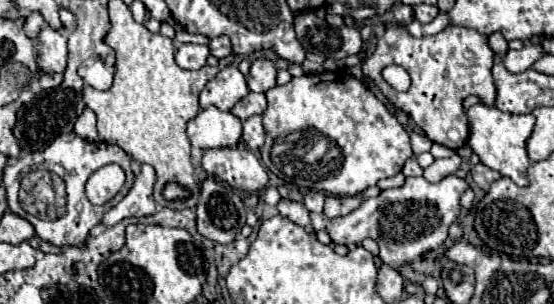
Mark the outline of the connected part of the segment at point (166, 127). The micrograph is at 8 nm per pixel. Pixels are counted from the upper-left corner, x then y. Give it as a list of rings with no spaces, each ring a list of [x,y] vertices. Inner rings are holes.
[[[131,20],[131,24],[127,24],[121,30],[115,30],[113,34],[109,34],[109,42],[107,42],[115,54],[117,54],[117,64],[115,64],[115,80],[113,86],[105,92],[99,92],[85,86],[82,91],[82,98],[85,104],[97,114],[97,130],[99,130],[99,138],[107,144],[117,144],[119,148],[123,148],[133,160],[141,162],[141,164],[149,164],[155,168],[157,172],[157,182],[155,182],[155,190],[153,190],[153,198],[157,204],[165,206],[165,208],[173,208],[173,210],[183,210],[183,208],[195,208],[197,198],[199,198],[199,186],[193,180],[193,164],[191,164],[191,144],[185,132],[185,124],[197,116],[199,112],[199,100],[197,96],[201,94],[201,88],[205,88],[205,84],[209,80],[213,80],[213,76],[219,72],[219,68],[211,68],[211,66],[203,66],[197,72],[191,70],[183,70],[175,64],[175,42],[167,36],[161,34],[153,34],[149,32],[143,24]],[[167,184],[173,184],[173,200],[167,200],[163,196],[163,190]]]

